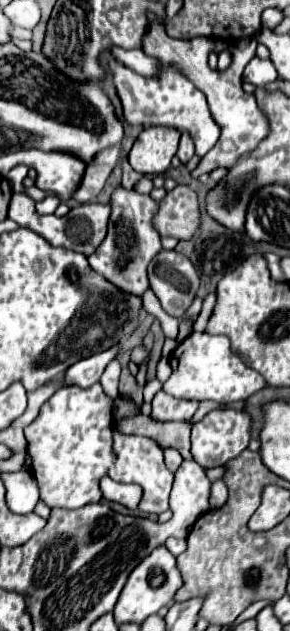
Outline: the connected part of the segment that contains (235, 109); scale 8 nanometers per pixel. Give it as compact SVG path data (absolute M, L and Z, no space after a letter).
M153 22L149 32L147 32L147 36L145 36L145 40L143 40L143 52L145 54L155 56L155 58L159 58L165 64L175 64L175 68L179 68L179 72L183 72L195 84L195 88L199 88L207 96L207 104L211 108L211 118L221 128L221 136L219 136L215 148L211 148L211 152L207 152L207 156L201 158L197 168L191 172L193 178L199 178L201 170L213 170L215 166L231 166L231 164L235 164L241 154L251 152L263 140L263 136L267 136L267 118L257 108L255 96L247 94L241 88L243 68L255 56L255 46L257 46L255 36L251 36L251 40L237 40L229 48L231 64L229 64L227 70L221 72L221 70L211 70L207 66L207 54L213 52L213 40L211 38L173 40L173 38L169 38L165 34L165 26L163 24Z

